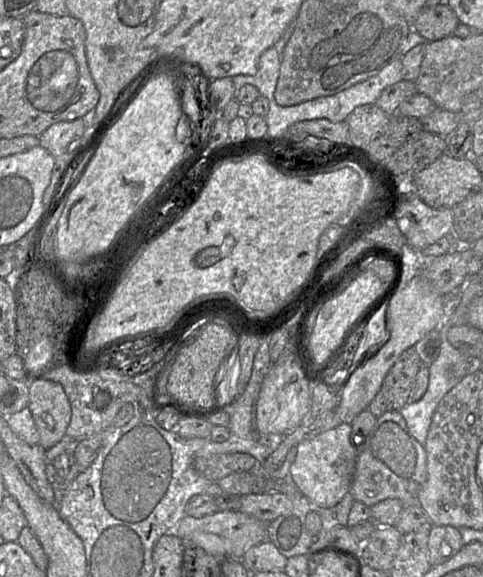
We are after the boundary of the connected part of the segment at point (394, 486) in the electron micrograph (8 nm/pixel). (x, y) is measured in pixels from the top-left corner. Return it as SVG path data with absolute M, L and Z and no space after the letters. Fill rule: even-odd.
M387 411L376 419L375 426L357 456L350 488L354 501L368 507L385 499L399 499L405 506L420 506L418 496L427 480L425 448L412 436L399 411Z

